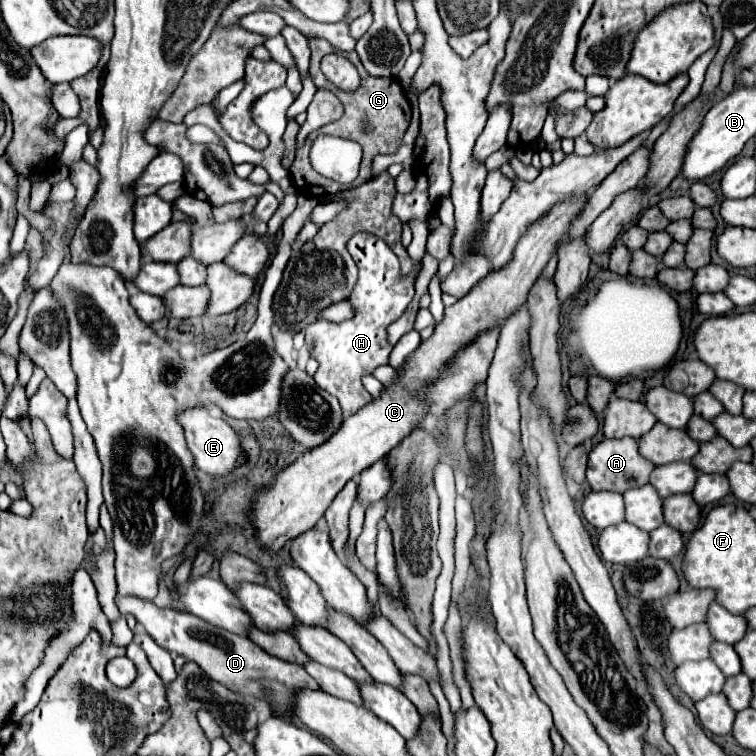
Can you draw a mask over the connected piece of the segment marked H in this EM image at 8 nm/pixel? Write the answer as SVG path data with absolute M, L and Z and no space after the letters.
M357 234L347 242L347 250L359 266L359 280L353 294L349 296L349 302L357 304L357 314L351 320L339 324L333 324L329 320L311 324L305 330L305 342L309 348L309 356L319 362L319 370L313 376L315 382L339 400L345 416L351 416L373 400L371 394L363 388L361 376L371 374L377 366L389 364L393 344L387 340L387 328L401 318L401 314L413 300L415 280L423 264L419 264L411 274L401 278L397 274L397 268L393 270L393 266L397 264L391 264L387 260L375 260L375 250L365 250L365 244L357 242Z

